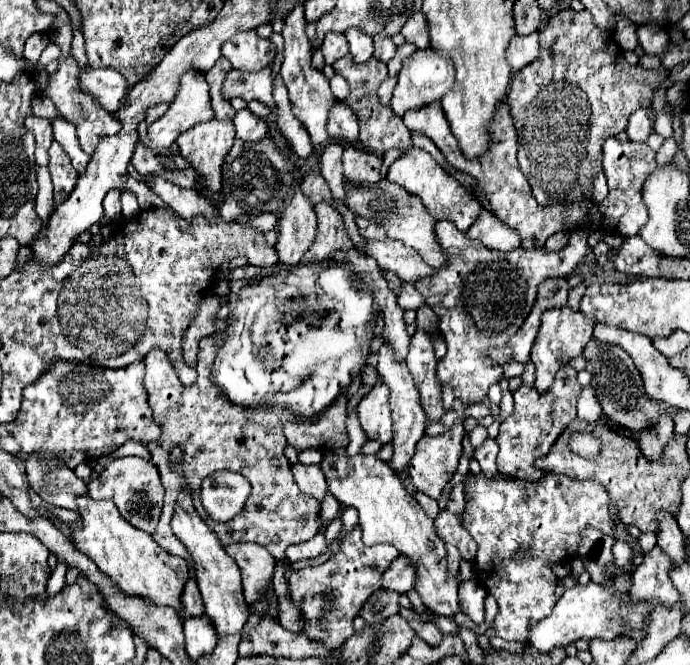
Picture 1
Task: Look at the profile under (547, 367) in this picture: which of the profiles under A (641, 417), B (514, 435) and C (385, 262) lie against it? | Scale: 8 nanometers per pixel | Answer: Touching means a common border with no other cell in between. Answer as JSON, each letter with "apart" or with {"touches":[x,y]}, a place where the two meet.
{"A":{"touches":[584,346]},"B":{"touches":[551,383]},"C":"apart"}

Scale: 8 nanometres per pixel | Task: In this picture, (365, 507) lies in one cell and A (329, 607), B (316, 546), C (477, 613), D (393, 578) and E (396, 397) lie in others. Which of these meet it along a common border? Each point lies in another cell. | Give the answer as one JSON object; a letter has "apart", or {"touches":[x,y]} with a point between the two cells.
{"A":{"touches":[377,543]},"B":"apart","C":{"touches":[457,595]},"D":{"touches":[411,566]},"E":{"touches":[392,469]}}

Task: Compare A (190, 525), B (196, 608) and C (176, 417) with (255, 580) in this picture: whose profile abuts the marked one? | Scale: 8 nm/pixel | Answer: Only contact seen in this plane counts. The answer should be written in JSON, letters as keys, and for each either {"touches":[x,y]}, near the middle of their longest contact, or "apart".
{"A":{"touches":[240,573]},"B":"apart","C":{"touches":[257,544]}}

